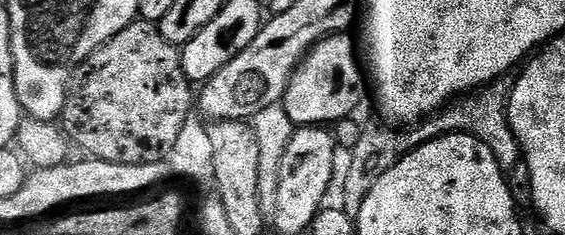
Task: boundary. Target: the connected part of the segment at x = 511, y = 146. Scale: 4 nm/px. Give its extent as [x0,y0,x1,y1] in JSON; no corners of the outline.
[344,76,522,217]

